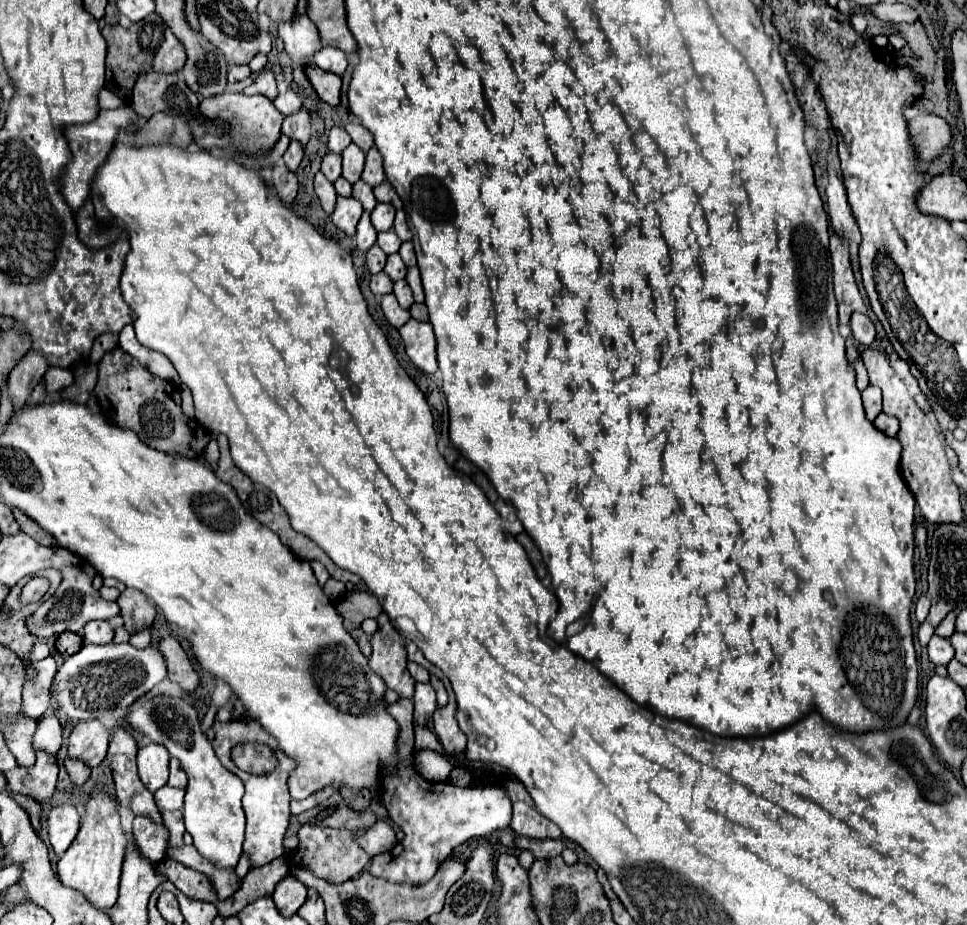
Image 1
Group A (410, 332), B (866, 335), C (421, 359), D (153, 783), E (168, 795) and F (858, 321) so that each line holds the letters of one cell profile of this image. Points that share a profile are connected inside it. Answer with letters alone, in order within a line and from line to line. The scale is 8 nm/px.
A C
B F
D
E

